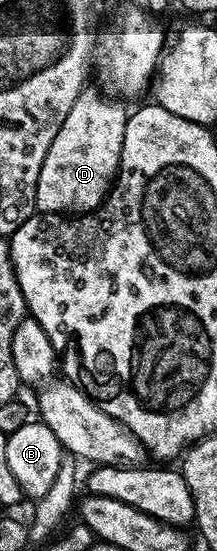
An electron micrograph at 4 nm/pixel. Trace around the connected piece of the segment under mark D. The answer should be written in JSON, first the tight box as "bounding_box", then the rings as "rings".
{"bounding_box":[36,91,128,215],"rings":[[[84,91],[72,103],[68,119],[56,131],[44,167],[40,167],[40,183],[36,183],[36,210],[40,213],[81,215],[93,213],[106,199],[115,177],[124,143],[124,127],[128,116],[117,100],[101,92]]]}

